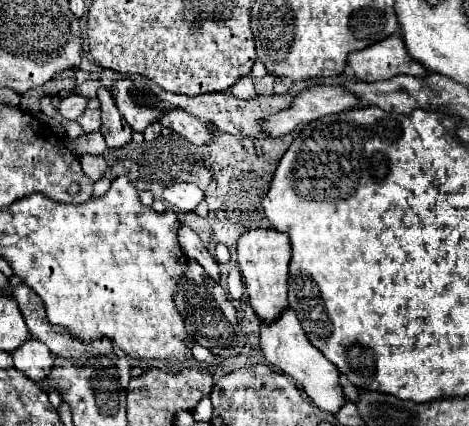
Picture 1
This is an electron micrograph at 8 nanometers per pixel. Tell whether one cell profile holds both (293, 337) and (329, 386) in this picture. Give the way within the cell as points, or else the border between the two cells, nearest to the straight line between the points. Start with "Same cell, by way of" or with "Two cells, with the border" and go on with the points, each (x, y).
Same cell, by way of (306, 362)

